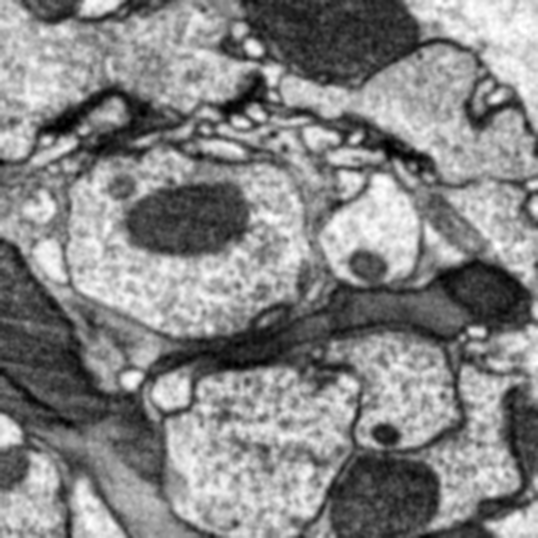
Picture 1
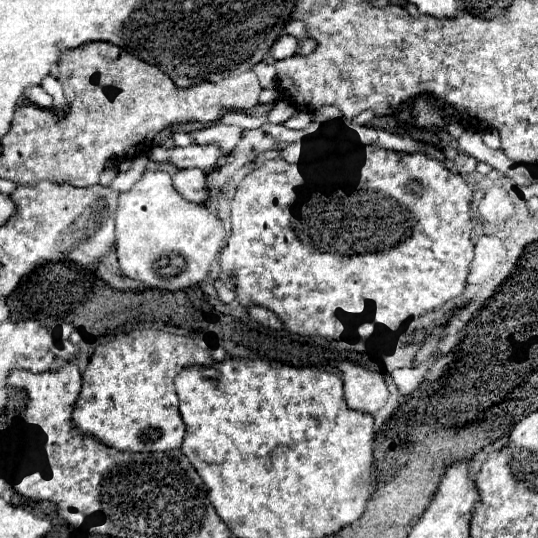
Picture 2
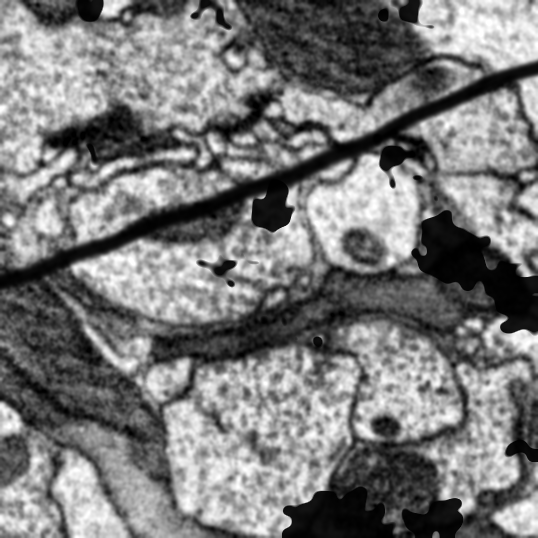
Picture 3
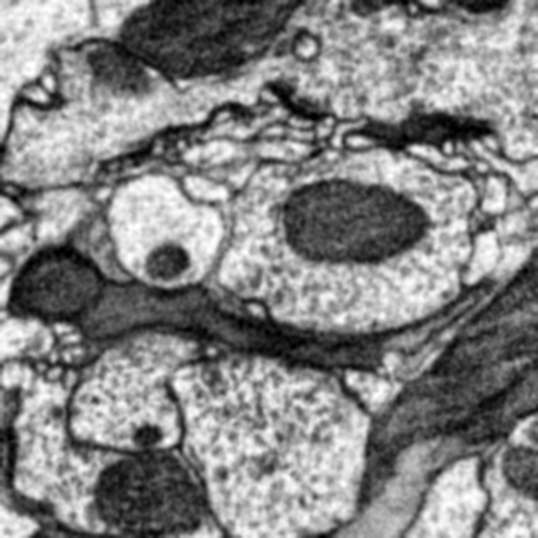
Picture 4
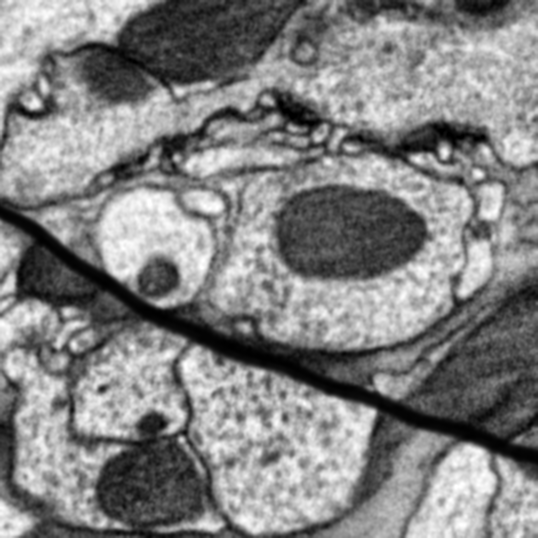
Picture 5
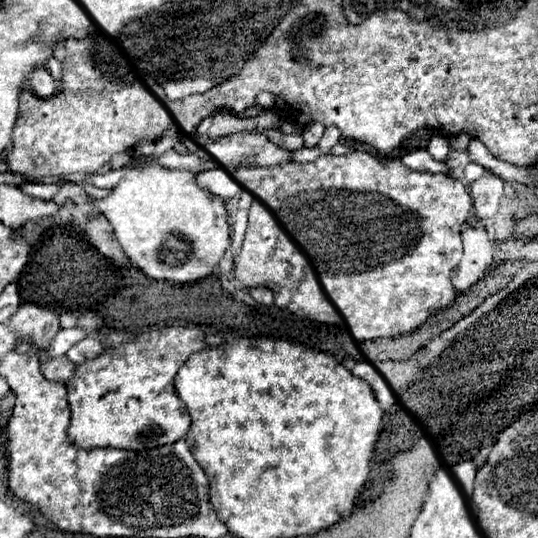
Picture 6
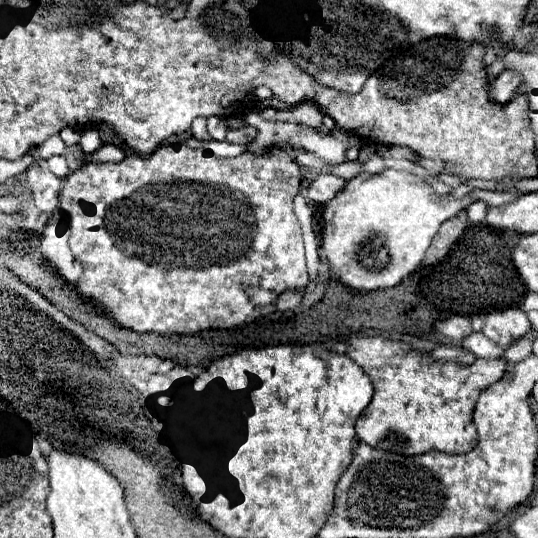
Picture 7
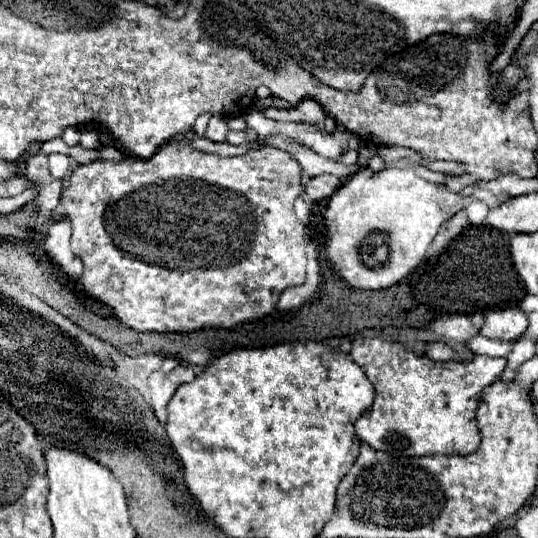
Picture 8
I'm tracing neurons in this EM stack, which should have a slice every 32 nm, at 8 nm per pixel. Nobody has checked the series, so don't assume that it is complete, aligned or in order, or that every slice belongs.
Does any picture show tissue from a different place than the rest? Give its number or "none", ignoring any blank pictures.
none

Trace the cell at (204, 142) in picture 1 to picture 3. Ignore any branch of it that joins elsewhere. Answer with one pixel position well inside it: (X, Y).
(253, 173)

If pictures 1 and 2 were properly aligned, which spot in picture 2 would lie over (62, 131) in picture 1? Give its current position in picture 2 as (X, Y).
(475, 131)

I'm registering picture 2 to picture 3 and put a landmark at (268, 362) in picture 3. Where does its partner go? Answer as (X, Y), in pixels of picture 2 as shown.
(266, 372)

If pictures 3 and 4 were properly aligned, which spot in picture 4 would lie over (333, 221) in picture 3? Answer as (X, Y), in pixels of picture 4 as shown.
(197, 241)

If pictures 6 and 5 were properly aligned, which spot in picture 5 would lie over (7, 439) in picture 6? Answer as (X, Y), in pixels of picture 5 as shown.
(7, 434)

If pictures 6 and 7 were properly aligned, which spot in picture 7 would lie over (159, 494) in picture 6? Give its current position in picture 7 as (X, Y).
(383, 498)

